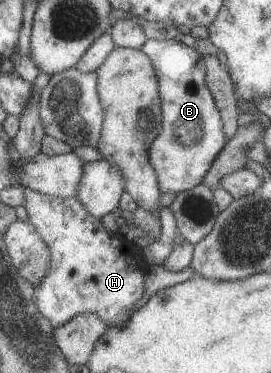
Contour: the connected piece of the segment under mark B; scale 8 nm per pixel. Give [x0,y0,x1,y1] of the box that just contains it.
[141,39,227,194]

